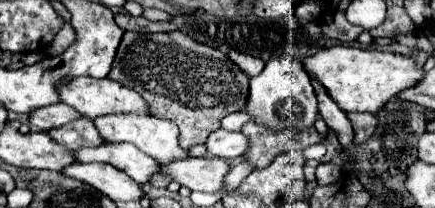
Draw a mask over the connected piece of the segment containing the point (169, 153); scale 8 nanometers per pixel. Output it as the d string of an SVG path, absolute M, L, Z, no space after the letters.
M103 115L103 117L97 117L93 123L105 141L133 143L135 147L139 147L141 151L151 155L161 165L167 165L175 159L187 159L189 157L189 151L179 145L179 127L167 119L143 117L143 115Z

